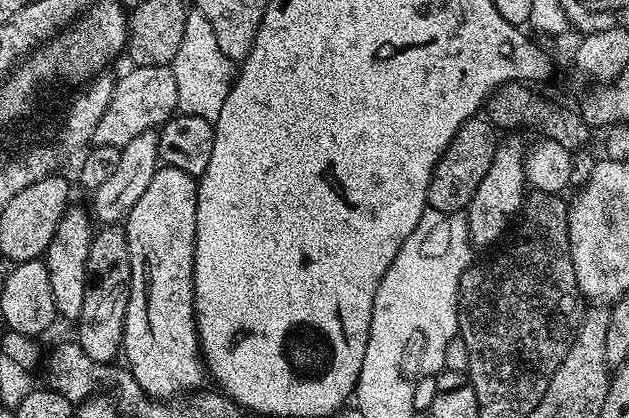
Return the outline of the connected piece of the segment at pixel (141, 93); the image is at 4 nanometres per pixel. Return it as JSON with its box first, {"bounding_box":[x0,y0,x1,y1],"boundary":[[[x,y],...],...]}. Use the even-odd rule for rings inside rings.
{"bounding_box":[92,66,178,147],"boundary":[[[131,66],[130,72],[114,84],[112,101],[104,109],[104,115],[96,124],[92,140],[93,146],[112,145],[123,147],[132,141],[132,137],[140,137],[140,133],[161,128],[170,116],[178,111],[176,101],[176,77],[170,67],[136,67]]]}

